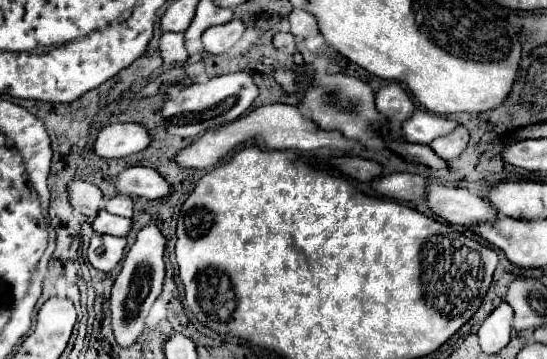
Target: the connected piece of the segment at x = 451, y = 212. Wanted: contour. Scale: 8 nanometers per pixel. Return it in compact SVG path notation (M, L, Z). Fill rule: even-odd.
M431 183L427 201L429 207L447 223L455 223L463 227L493 223L499 217L497 209L491 205L487 197L473 195L467 189L459 189L459 187L445 187Z

